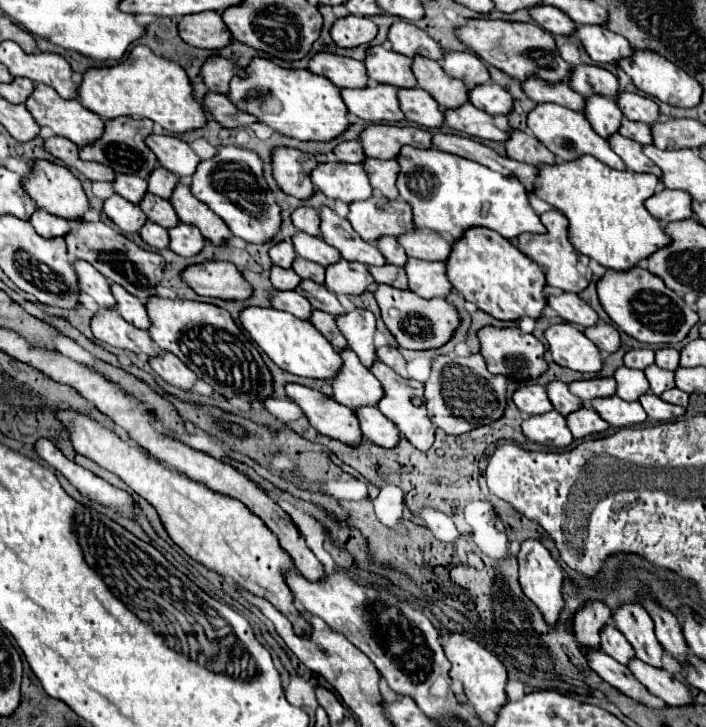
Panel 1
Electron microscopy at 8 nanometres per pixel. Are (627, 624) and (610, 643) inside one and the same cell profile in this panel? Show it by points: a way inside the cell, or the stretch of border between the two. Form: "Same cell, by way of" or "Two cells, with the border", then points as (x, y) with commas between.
Two cells, with the border (611, 623), (629, 640), (629, 643), (633, 646), (635, 656)

